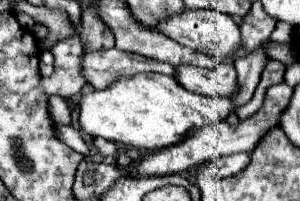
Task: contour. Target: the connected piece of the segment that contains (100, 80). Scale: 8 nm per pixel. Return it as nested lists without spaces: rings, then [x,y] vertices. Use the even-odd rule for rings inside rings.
[[[117,48],[83,52],[81,56],[81,74],[93,88],[107,88],[113,80],[121,76],[133,76],[139,72],[161,72],[169,76],[175,74],[173,66],[167,62],[157,62],[153,58],[123,52]]]

